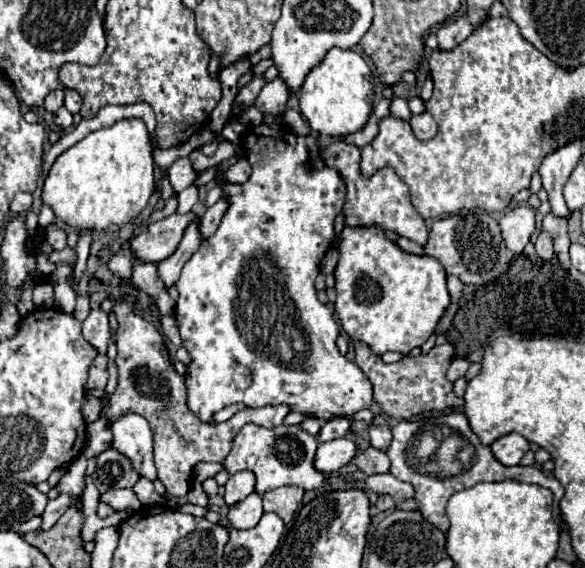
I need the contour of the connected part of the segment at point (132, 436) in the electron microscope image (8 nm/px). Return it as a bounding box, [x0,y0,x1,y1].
[111,413,157,479]

